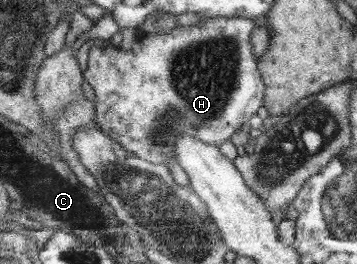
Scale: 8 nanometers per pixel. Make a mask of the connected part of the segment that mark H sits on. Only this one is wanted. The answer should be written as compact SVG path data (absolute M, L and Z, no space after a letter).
M215 17L205 18L199 24L193 26L183 26L174 28L167 34L149 34L137 36L130 50L123 51L117 45L107 47L97 47L90 45L88 67L84 70L86 82L92 87L96 97L95 104L97 109L98 126L108 134L115 142L121 143L127 150L133 151L139 158L154 163L163 163L171 158L176 159L176 142L179 137L189 135L201 139L204 143L221 146L245 124L251 116L257 114L257 110L264 106L266 84L262 77L259 65L259 57L253 52L251 35L255 22L250 18L241 17Z

